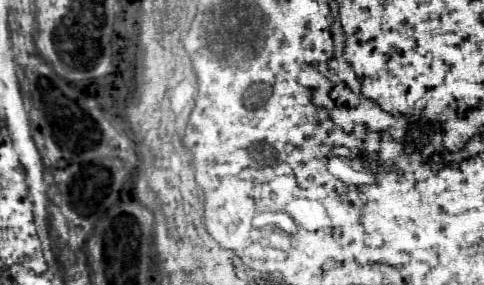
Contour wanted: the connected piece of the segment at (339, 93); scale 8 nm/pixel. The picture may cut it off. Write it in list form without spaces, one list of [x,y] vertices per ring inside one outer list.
[[[334,88],[332,96],[338,100],[338,102],[346,102],[350,106],[356,106],[358,104],[358,94],[354,94],[352,90],[348,88]]]

